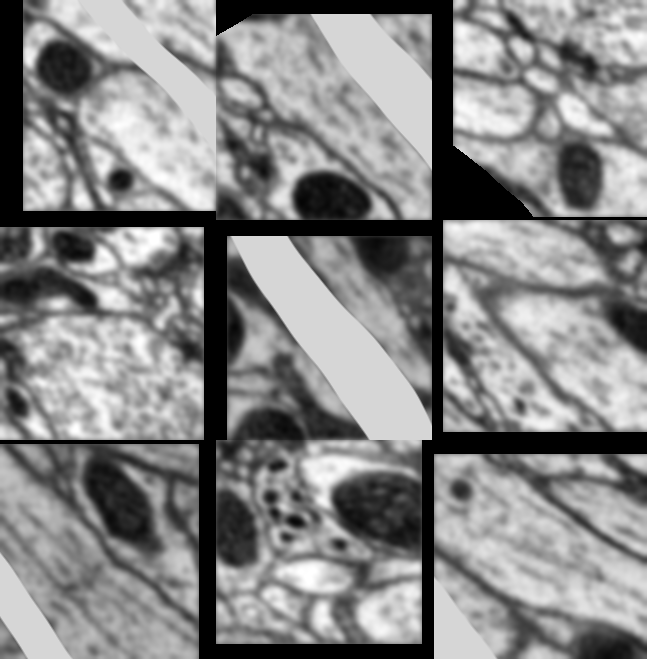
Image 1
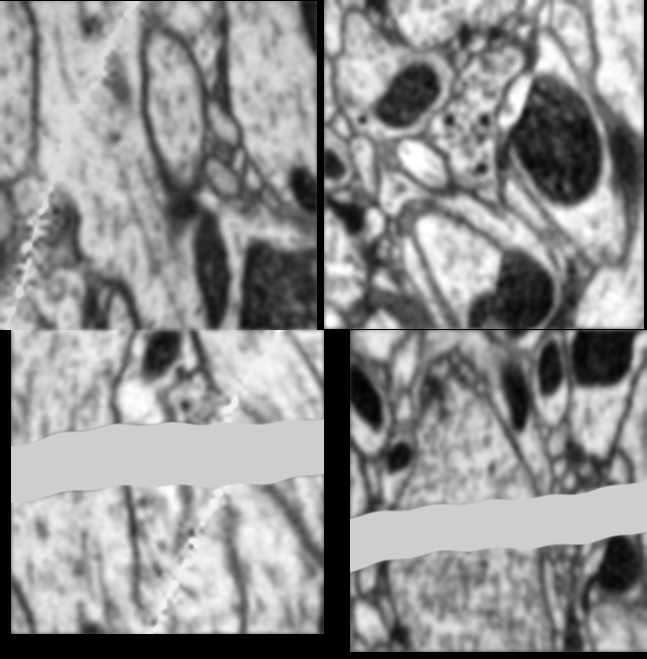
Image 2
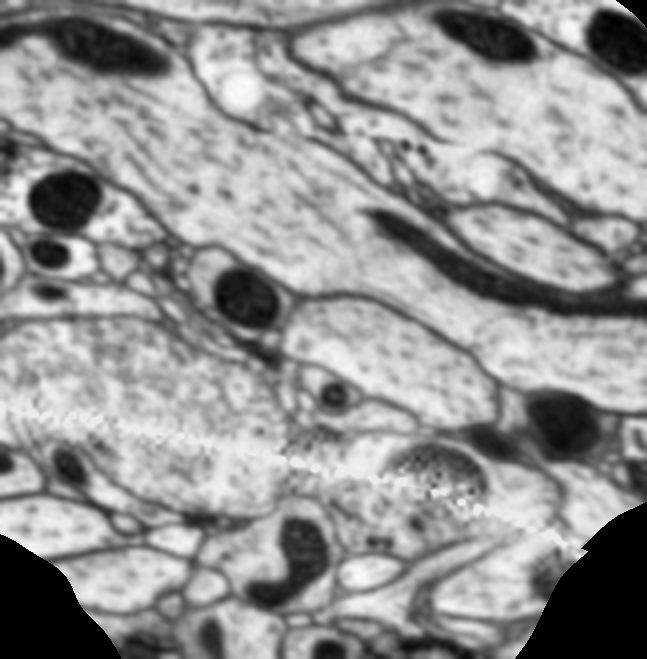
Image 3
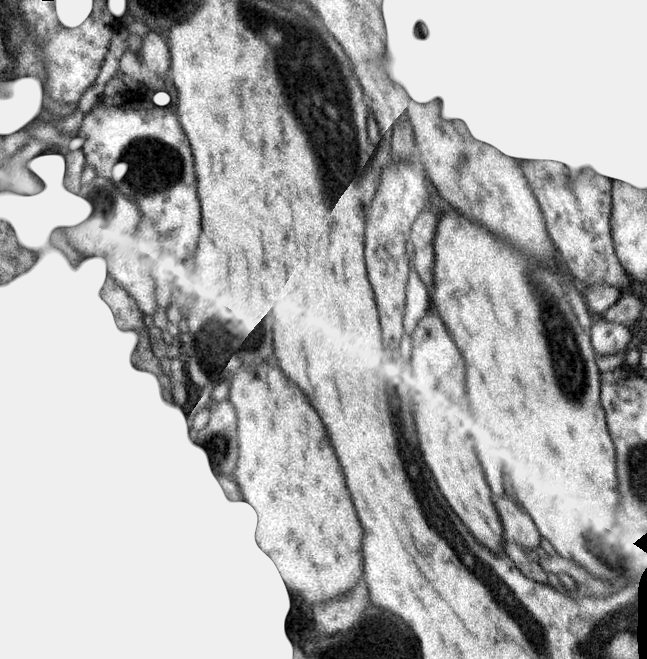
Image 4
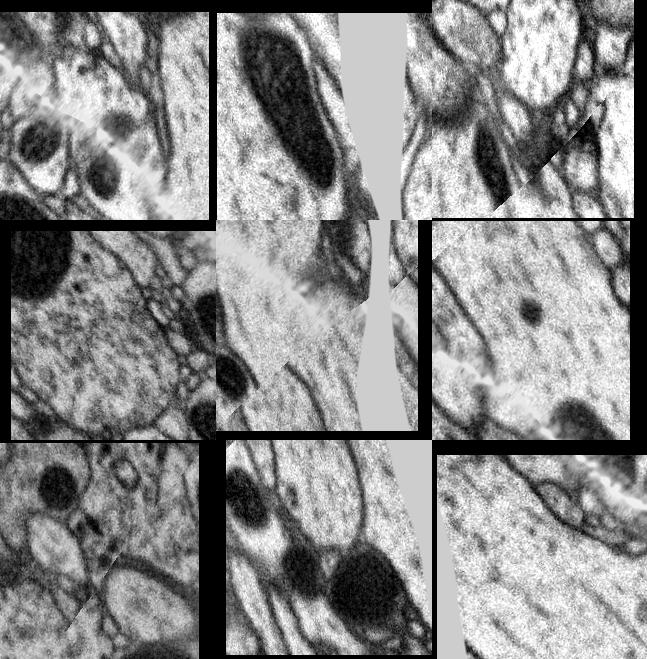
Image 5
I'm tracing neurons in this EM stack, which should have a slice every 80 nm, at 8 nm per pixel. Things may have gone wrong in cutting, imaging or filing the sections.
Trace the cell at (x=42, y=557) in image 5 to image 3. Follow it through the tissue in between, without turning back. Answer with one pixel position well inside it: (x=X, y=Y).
(x=362, y=573)

